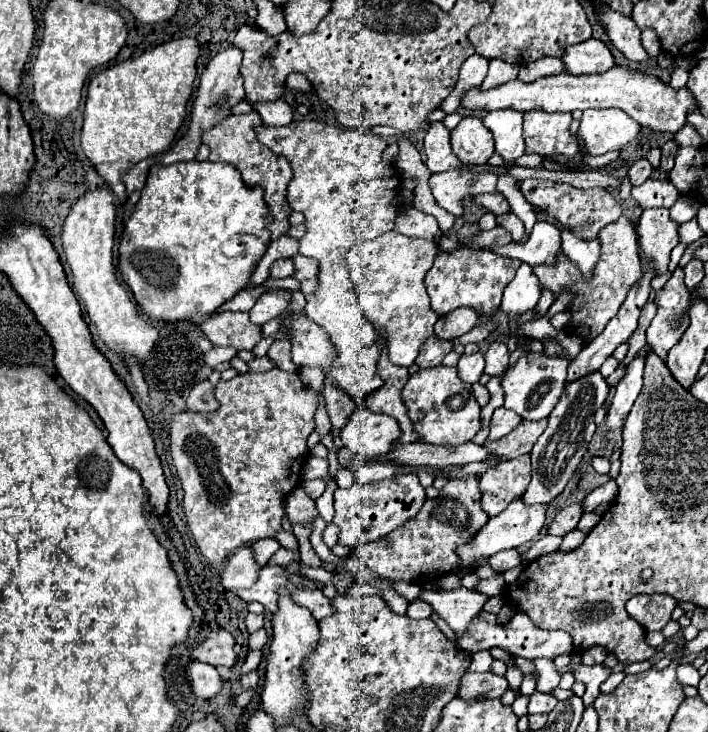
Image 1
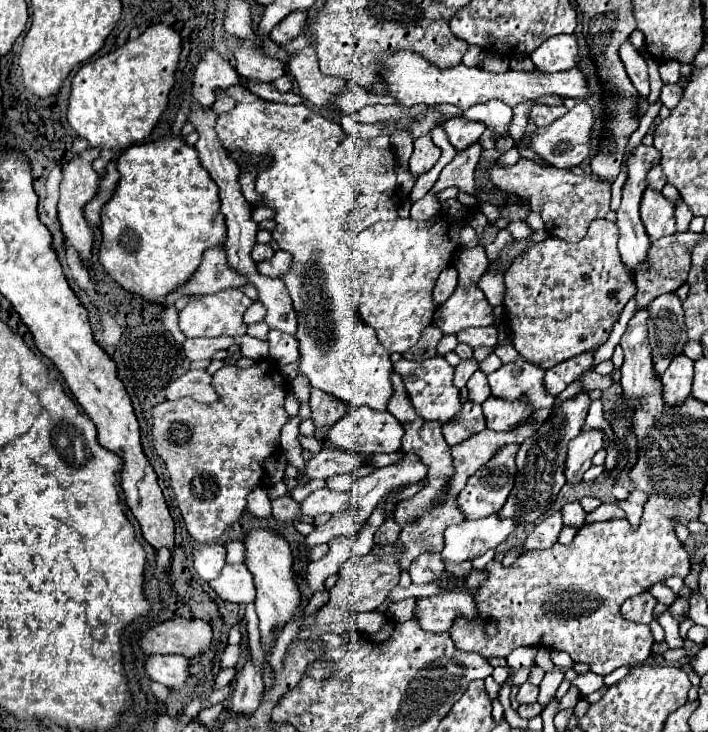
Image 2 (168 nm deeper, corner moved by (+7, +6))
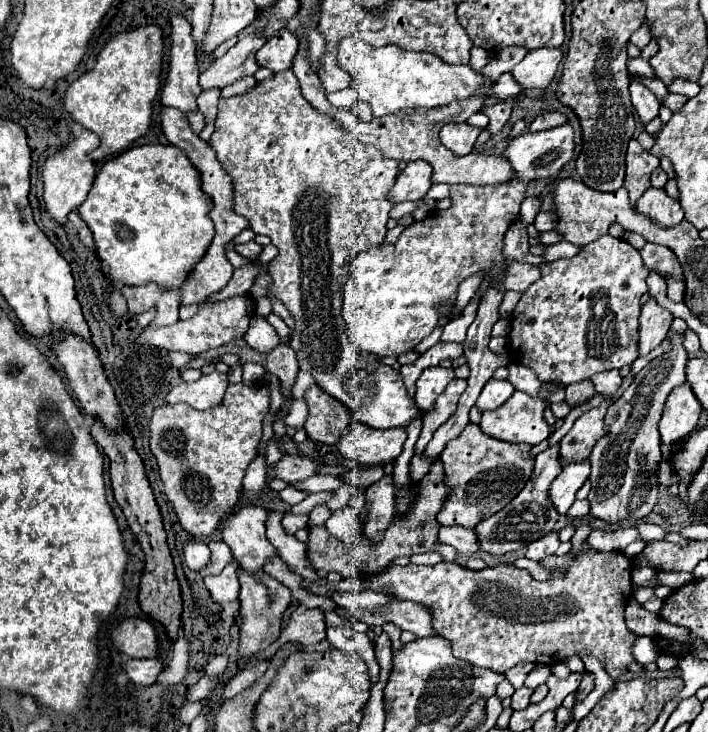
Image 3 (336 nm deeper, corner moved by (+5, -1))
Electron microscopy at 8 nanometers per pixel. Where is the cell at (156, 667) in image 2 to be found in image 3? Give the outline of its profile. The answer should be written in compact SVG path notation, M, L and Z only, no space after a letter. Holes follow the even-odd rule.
M149 658L149 660L125 660L123 662L123 672L129 676L133 684L139 686L149 686L155 682L155 678L161 674L163 666L159 660Z

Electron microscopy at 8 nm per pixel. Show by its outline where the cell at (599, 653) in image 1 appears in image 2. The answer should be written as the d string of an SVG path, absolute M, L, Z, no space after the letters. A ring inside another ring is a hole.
M553 667L551 671L545 673L545 677L543 677L541 685L539 685L539 689L541 689L541 693L539 693L539 703L541 703L541 705L545 705L545 703L555 695L555 691L557 691L559 683L563 681L567 669L569 669L569 667Z

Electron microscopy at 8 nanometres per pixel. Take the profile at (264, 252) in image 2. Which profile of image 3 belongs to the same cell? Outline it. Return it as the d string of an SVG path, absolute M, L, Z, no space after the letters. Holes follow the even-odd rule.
M245 242L245 244L237 244L237 246L233 246L235 248L235 252L239 252L243 258L249 258L249 260L253 260L253 262L257 262L257 256L259 256L259 252L261 252L261 246L257 244L257 242Z

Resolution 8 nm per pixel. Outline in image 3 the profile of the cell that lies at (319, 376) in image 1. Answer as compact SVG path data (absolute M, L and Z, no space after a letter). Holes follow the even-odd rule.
M267 314L265 320L267 320L275 330L277 330L277 334L281 336L281 342L285 342L285 340L287 340L287 334L291 332L291 330L287 328L287 324L285 324L277 314Z

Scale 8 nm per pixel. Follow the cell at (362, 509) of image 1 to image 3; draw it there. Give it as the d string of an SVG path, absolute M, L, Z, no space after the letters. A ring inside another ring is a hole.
M285 514L283 516L283 528L287 534L295 534L299 528L305 528L307 526L307 520L309 516L293 516L293 514Z

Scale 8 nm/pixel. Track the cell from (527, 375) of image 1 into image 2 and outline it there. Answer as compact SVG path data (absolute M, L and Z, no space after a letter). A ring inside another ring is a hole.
M517 355L513 361L503 363L497 371L487 375L491 395L505 401L521 401L531 411L553 407L555 397L545 389L545 369L537 363Z

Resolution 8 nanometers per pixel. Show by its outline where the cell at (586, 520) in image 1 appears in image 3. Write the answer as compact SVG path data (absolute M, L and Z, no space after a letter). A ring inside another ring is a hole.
M639 522L637 524L637 530L641 534L641 538L645 542L651 542L651 540L663 540L665 538L665 530L661 526L653 526L653 524L647 524L647 522Z

